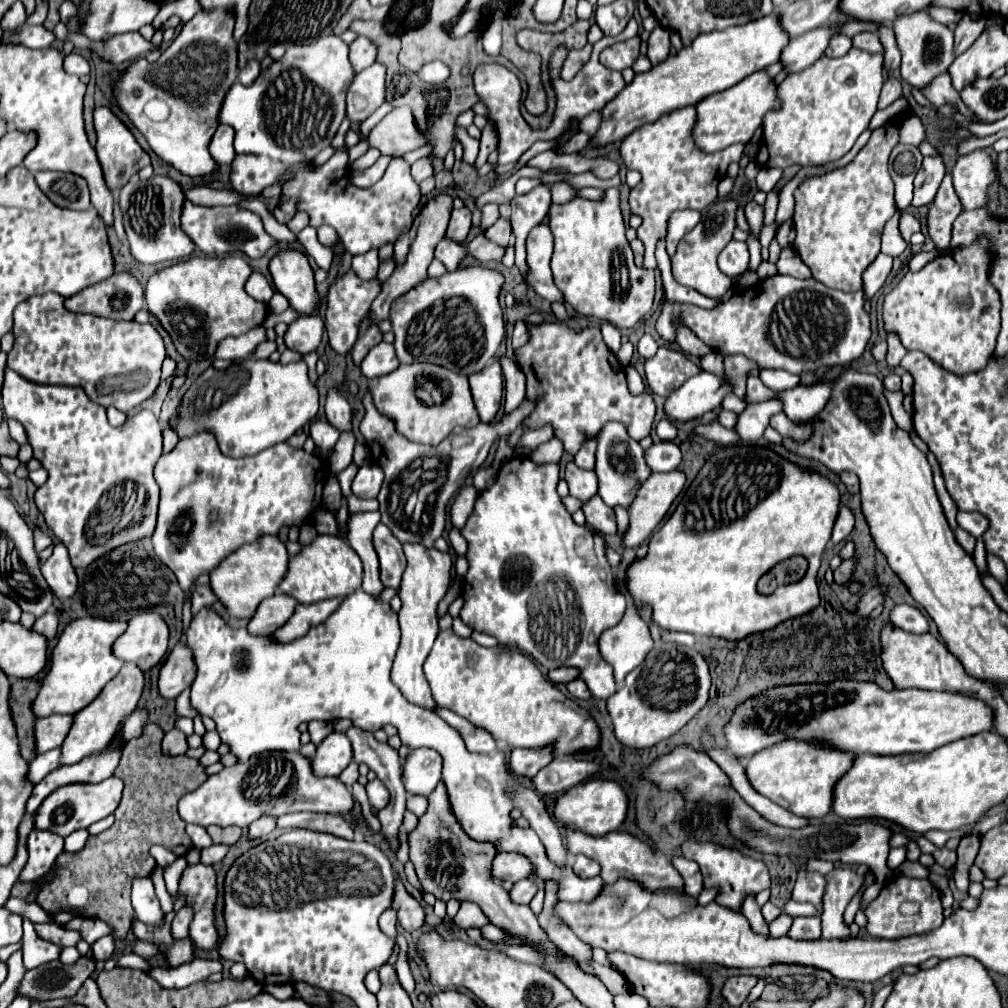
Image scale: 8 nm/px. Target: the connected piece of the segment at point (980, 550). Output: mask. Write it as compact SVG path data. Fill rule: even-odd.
M979 537L977 539L973 559L975 561L975 564L978 568L979 573L989 574L989 571L987 569L987 562L986 562L986 549L985 549L984 540L982 537Z

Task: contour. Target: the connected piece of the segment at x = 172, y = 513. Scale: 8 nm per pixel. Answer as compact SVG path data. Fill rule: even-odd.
M204 431L180 439L170 453L164 453L154 467L154 477L160 485L158 523L152 535L154 551L158 559L174 571L180 587L186 591L202 571L216 569L240 545L252 543L264 533L278 533L282 525L300 525L302 519L310 519L322 501L322 487L328 479L328 465L320 457L308 455L304 449L290 447L288 443L268 447L252 457L226 457L218 449L216 437ZM180 515L188 515L192 525L186 523L184 527L176 527L176 519Z

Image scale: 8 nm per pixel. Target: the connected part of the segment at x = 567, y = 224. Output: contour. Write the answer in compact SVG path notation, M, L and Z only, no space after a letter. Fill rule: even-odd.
M615 187L606 191L602 201L578 197L566 205L550 207L550 227L554 235L552 273L564 293L564 301L578 313L626 329L634 327L652 309L654 271L644 271L634 265L619 203L620 191Z

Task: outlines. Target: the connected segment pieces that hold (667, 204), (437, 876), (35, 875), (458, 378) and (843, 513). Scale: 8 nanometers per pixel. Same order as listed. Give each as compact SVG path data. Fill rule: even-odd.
M684 107L684 111L674 111L672 115L664 115L656 123L648 123L632 135L628 135L620 147L620 155L626 169L640 171L642 181L630 193L630 209L640 215L644 221L638 227L638 239L646 247L644 269L656 269L654 247L656 241L666 237L666 221L668 215L676 209L698 209L702 211L718 197L718 183L726 175L730 161L738 161L744 145L732 145L718 153L704 153L694 143L694 125L696 125L696 109Z
M442 783L440 787L436 787L432 795L428 795L428 801L430 805L426 815L420 817L418 827L410 833L410 861L414 863L422 887L436 899L474 901L482 907L486 917L490 917L490 921L498 927L508 927L508 931L512 931L514 935L536 941L542 947L548 947L548 951L556 949L556 945L550 943L550 939L538 925L538 919L532 913L532 909L528 905L512 903L508 891L494 881L490 871L496 851L492 851L488 843L472 843L472 839L468 839L464 831L460 831L460 825L456 823L456 817L448 807L448 793L444 791Z
M32 829L26 841L28 849L28 861L18 877L22 883L32 883L40 877L44 877L56 863L58 855L64 851L64 839L60 835L52 835L48 831L36 831Z
M428 363L400 365L396 371L384 375L380 379L372 379L368 389L370 389L376 411L380 415L386 415L388 419L392 419L396 431L414 443L438 445L454 427L468 429L468 427L476 427L476 423L480 423L474 401L472 401L472 393L468 387L468 377L452 373L440 365L428 365ZM428 371L432 371L432 375L440 375L440 379L446 379L450 383L450 395L444 399L442 405L428 407L426 403L420 403L420 399L416 399L416 377L428 375Z
M842 505L842 507L840 507L840 515L838 515L836 523L834 523L834 533L832 533L830 543L836 545L836 543L844 541L844 539L850 535L852 527L854 527L854 513L852 513L848 507Z

